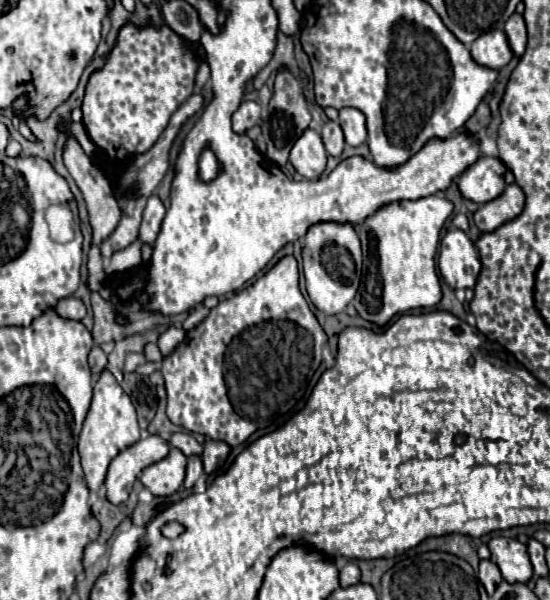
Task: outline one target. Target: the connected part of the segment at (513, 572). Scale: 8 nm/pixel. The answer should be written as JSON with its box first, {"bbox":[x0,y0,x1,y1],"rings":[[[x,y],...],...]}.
{"bbox":[487,537,533,583],"rings":[[[493,537],[487,547],[491,551],[491,561],[501,569],[507,583],[527,583],[533,577],[527,547],[517,539]]]}

